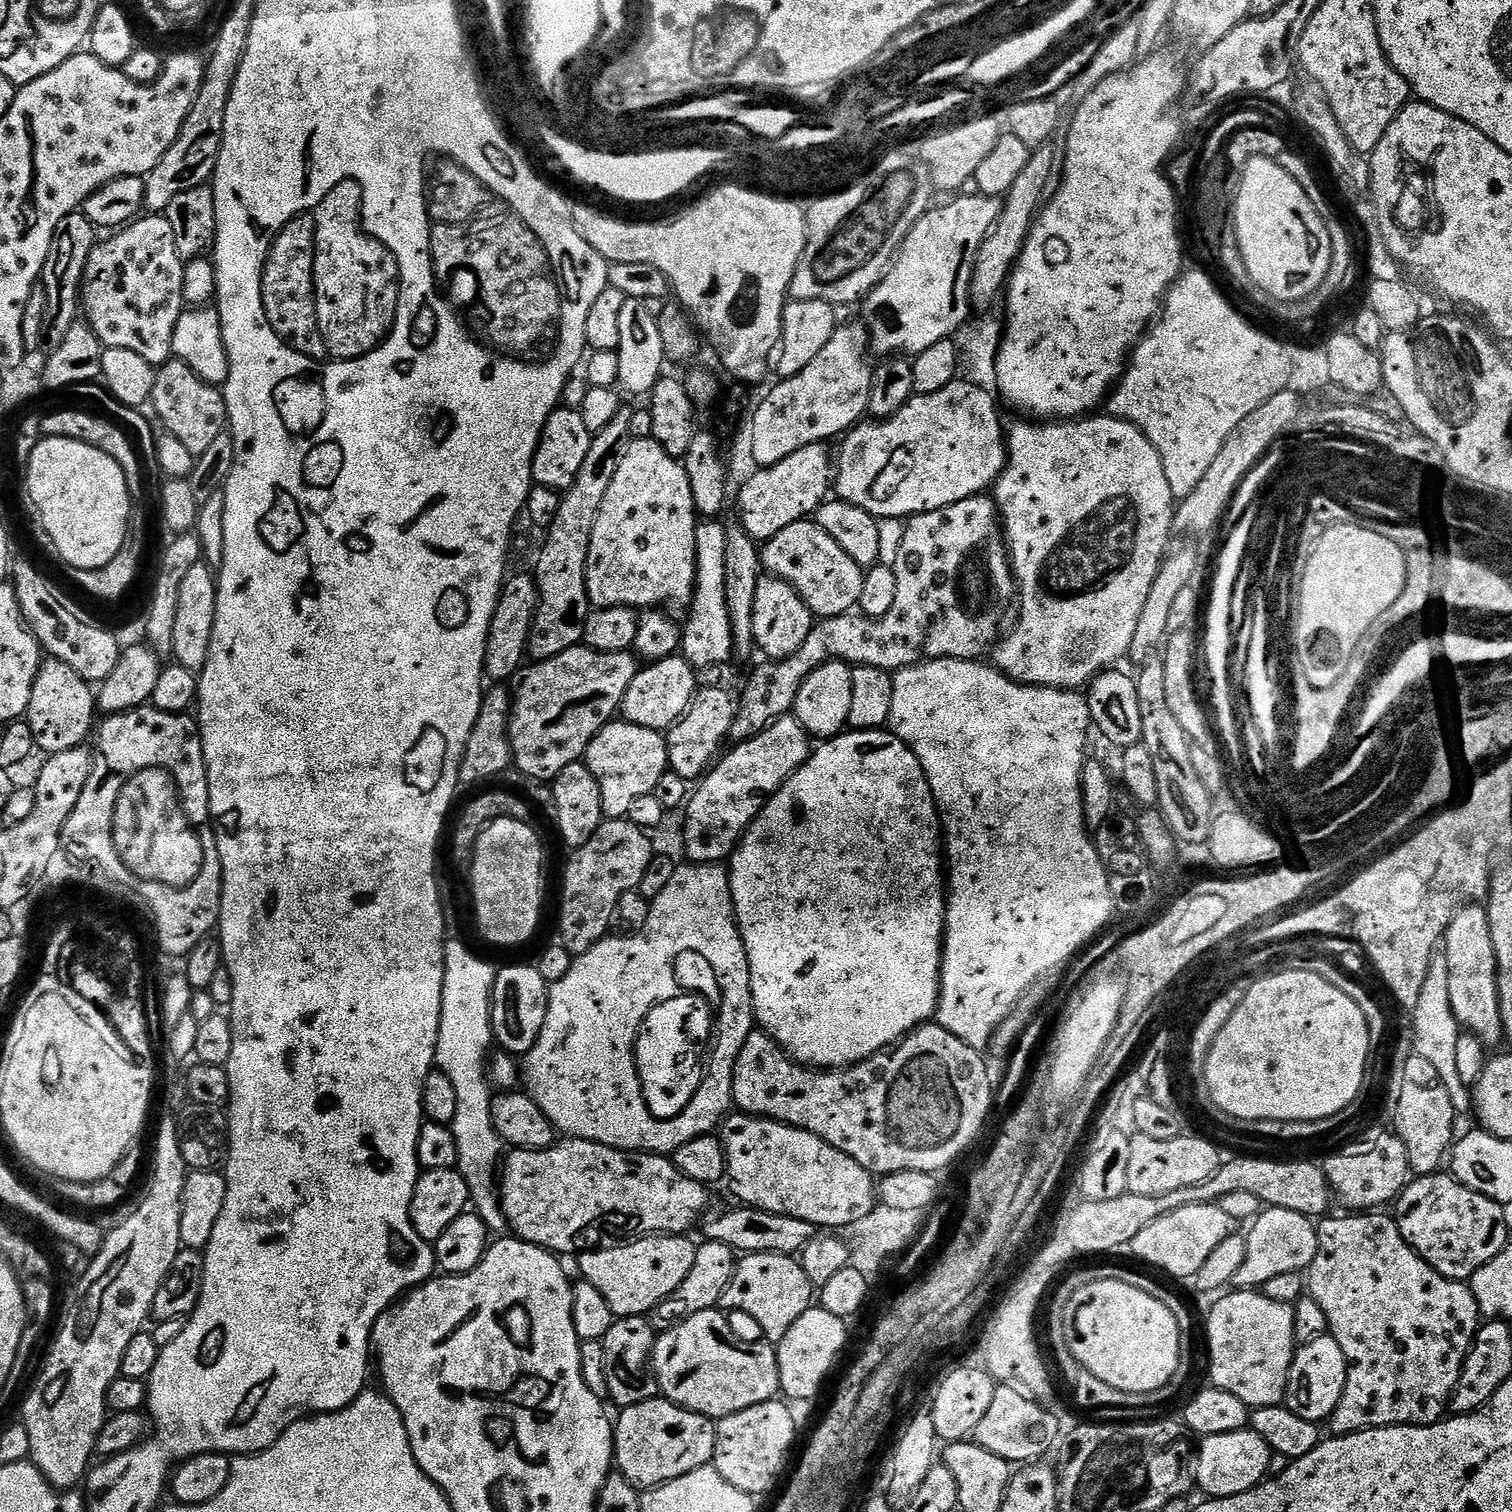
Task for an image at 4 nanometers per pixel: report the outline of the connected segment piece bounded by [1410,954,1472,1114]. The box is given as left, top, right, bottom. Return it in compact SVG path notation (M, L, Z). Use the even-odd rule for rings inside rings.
M1443 954L1433 955L1426 978L1420 987L1416 1007L1411 1009L1412 1016L1412 1044L1415 1055L1426 1058L1426 1062L1434 1065L1438 1070L1438 1078L1442 1078L1446 1091L1450 1093L1450 1102L1454 1102L1457 1113L1472 1112L1469 1085L1458 1078L1456 1069L1456 1047L1462 1031L1460 1024L1454 1018L1454 1010L1450 1006L1450 970L1446 966Z

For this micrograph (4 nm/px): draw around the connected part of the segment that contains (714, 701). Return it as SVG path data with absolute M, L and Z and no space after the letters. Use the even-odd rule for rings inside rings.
M697 687L696 697L684 711L684 717L667 729L664 741L669 769L683 780L699 781L721 755L725 747L724 740L729 739L729 730L736 717L737 707L734 696L731 696L726 689Z

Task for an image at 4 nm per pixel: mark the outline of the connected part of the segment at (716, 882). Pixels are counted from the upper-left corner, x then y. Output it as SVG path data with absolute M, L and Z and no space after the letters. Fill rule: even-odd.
M681 863L674 878L670 878L668 885L662 889L662 894L651 900L649 908L652 909L640 932L633 936L605 936L590 946L590 950L573 959L566 978L558 978L558 982L551 984L542 1034L538 1034L536 1045L522 1060L522 1084L538 1110L542 1110L542 1114L546 1114L546 1118L556 1127L557 1133L565 1137L593 1140L595 1144L633 1154L651 1152L658 1156L668 1156L676 1152L678 1146L694 1142L694 1138L715 1133L733 1111L734 1062L738 1062L738 1054L757 1023L750 990L750 962L736 925L736 907L732 905L727 867L723 863ZM684 950L702 954L717 974L718 986L721 988L718 1027L714 1032L714 1047L706 1060L706 1071L689 1105L676 1117L659 1120L651 1114L644 1100L634 1049L647 1014L656 1005L678 994L678 986L673 980L673 962L679 952Z

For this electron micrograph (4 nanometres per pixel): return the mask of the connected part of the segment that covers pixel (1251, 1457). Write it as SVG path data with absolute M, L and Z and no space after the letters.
M1250 1430L1205 1436L1199 1443L1194 1452L1194 1484L1208 1498L1221 1500L1257 1488L1264 1483L1269 1475L1268 1467L1274 1461L1272 1449Z

